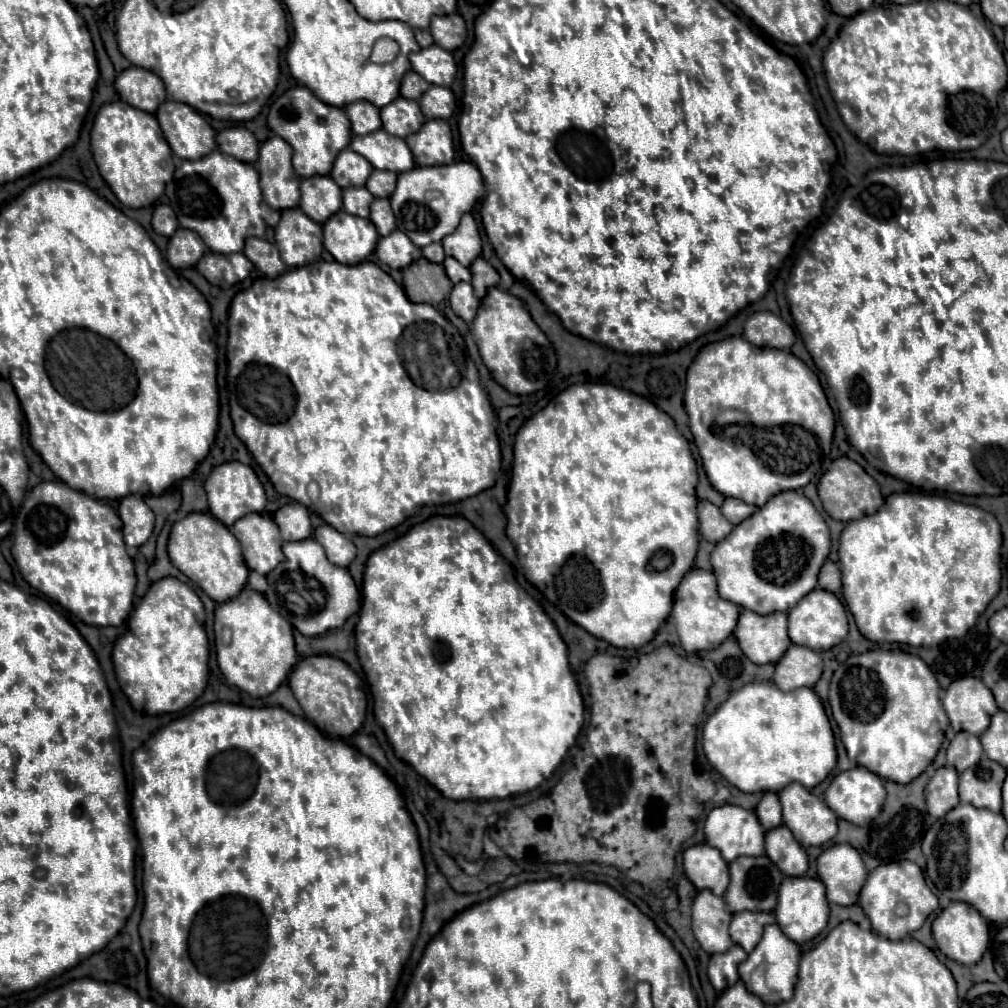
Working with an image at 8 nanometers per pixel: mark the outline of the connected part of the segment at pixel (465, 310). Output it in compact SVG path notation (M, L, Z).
M467 282L455 284L453 290L451 290L449 302L451 302L453 312L455 312L459 318L463 318L467 324L471 324L471 320L473 320L475 314L477 314L477 308L479 308L479 298L473 294L471 284L467 284Z

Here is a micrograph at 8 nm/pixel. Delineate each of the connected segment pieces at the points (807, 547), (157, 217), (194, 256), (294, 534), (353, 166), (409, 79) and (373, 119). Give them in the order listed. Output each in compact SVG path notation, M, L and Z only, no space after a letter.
M785 490L769 498L769 502L757 512L753 512L749 518L745 518L741 526L735 526L729 538L723 538L715 544L715 550L711 552L711 566L717 578L717 590L721 598L757 614L787 612L817 586L817 574L827 560L829 550L829 528L823 516L813 506L813 502L799 490Z
M157 204L153 210L153 218L151 218L151 226L157 234L161 236L171 236L177 230L177 216L173 214L173 208L167 204Z
M179 228L171 238L167 246L167 262L173 268L191 268L197 264L197 260L205 254L205 244L201 242L199 234L193 234L193 230Z
M289 502L289 504L281 506L273 514L273 520L277 522L277 526L281 530L281 538L285 542L303 540L313 534L313 528L309 522L309 510L299 502Z
M345 148L339 152L339 156L335 158L333 170L331 170L331 178L341 186L363 186L371 174L373 166L367 162L367 158L363 158L361 154L353 152L351 148Z
M409 70L403 80L401 80L401 96L403 98L411 98L411 100L419 100L419 96L429 88L431 84L425 82L425 78L421 78L417 72Z
M357 100L345 106L345 112L351 120L351 130L355 134L369 134L373 130L381 128L381 118L379 118L379 108L373 106L371 102Z

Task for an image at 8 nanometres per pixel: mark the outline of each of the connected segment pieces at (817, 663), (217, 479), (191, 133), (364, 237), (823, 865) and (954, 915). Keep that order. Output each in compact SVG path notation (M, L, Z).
M791 644L789 650L775 664L773 682L777 688L791 692L795 688L813 688L823 672L823 660L807 646Z
M225 462L213 468L205 482L205 492L207 492L207 502L209 502L209 512L221 520L225 526L231 526L237 518L249 514L249 512L263 512L267 498L263 484L259 482L257 474L253 472L251 466L241 464L241 462Z
M167 100L155 112L161 130L173 150L183 160L197 160L217 148L215 130L191 106Z
M339 210L323 224L323 246L341 264L363 262L377 244L377 230L367 218Z
M833 844L817 858L817 874L827 888L827 900L851 906L859 898L859 890L867 878L865 864L853 846Z
M951 902L933 920L933 938L939 946L939 950L947 958L951 958L955 962L961 962L965 966L971 966L971 964L981 960L981 956L987 948L987 942L989 942L987 920L981 914L977 914L977 910L973 910L973 906L969 906L967 902Z

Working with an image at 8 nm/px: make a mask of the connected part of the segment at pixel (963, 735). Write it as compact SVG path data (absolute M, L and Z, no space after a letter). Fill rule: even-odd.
M957 732L947 748L947 764L953 766L957 772L967 770L969 766L977 764L983 754L979 736L969 732Z

